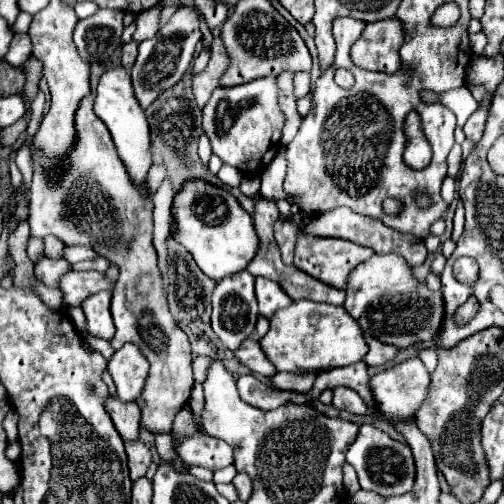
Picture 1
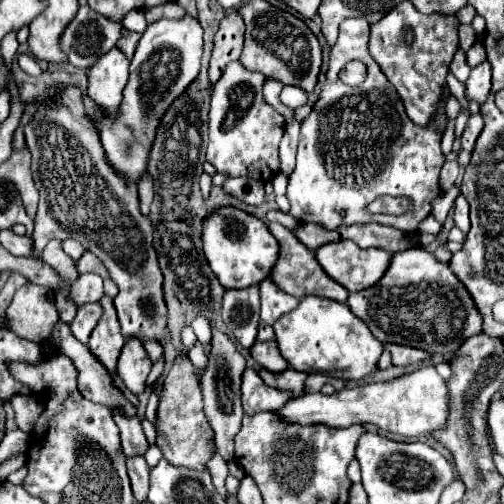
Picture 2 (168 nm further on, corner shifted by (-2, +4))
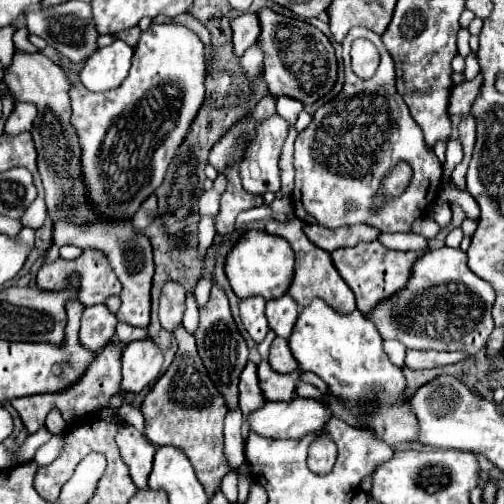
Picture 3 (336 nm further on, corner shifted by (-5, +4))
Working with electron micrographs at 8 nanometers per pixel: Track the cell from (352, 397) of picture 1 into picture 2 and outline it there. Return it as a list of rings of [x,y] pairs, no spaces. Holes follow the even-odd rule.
[[[310,374],[308,380],[304,382],[304,384],[306,384],[304,392],[306,392],[306,394],[308,394],[308,392],[318,392],[318,390],[326,384],[326,380],[328,380],[326,374]]]

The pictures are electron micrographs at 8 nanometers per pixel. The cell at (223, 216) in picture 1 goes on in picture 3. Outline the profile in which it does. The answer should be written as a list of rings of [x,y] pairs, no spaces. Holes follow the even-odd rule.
[[[249,230],[239,236],[239,240],[233,244],[233,250],[225,258],[225,274],[237,298],[265,296],[269,300],[279,298],[287,292],[293,280],[293,262],[295,254],[285,238],[271,236],[259,230]]]

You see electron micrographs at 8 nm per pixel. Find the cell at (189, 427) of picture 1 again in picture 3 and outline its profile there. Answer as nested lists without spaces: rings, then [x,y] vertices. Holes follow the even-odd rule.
[[[183,326],[177,328],[173,336],[179,344],[175,360],[141,404],[141,410],[145,414],[145,434],[153,444],[175,446],[183,450],[191,460],[205,492],[211,496],[229,470],[223,458],[223,398],[207,376],[207,370],[197,354],[195,338],[187,334]]]

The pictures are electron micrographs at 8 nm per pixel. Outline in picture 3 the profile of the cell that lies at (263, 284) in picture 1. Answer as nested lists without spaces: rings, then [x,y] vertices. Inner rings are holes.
[[[289,294],[275,300],[267,300],[265,316],[267,316],[269,328],[281,338],[289,338],[289,332],[297,320],[297,314],[299,314],[299,306]]]

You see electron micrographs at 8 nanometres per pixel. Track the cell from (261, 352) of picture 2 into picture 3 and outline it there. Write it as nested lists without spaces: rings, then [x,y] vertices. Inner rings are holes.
[[[275,338],[273,340],[273,344],[269,348],[267,362],[271,364],[271,368],[275,372],[281,372],[281,374],[289,374],[289,372],[293,372],[297,368],[297,360],[293,358],[285,338]]]

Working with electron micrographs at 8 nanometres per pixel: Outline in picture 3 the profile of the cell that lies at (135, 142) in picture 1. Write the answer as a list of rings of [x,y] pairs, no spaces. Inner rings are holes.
[[[115,40],[113,44],[99,48],[91,60],[81,70],[81,82],[91,92],[107,92],[115,90],[125,78],[131,68],[133,48],[127,46],[123,40]]]

